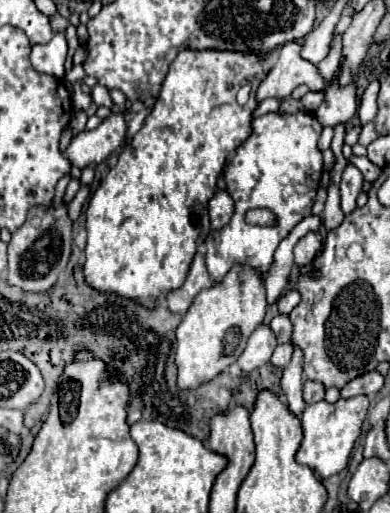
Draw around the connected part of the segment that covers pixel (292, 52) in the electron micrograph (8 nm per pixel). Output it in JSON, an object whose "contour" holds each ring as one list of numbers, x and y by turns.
{"contour":[[290,41,282,45,276,65,270,69,270,73,266,75,266,79,260,83,256,91,258,101,268,97,286,99,298,85,312,81,318,81,318,93,326,89,326,79,320,75,318,65,302,59,300,51,302,51,302,43,298,41]]}

